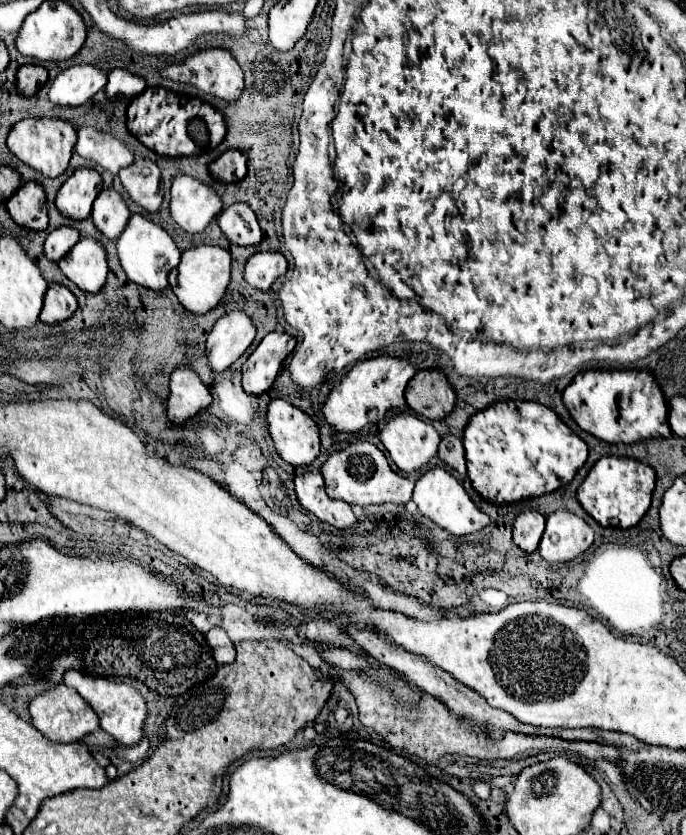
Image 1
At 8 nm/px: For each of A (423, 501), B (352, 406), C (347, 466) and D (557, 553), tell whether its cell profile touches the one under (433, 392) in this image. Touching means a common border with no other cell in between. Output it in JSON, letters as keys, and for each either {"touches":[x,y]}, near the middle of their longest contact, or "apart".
{"A":"apart","B":{"touches":[406,388]},"C":"apart","D":"apart"}

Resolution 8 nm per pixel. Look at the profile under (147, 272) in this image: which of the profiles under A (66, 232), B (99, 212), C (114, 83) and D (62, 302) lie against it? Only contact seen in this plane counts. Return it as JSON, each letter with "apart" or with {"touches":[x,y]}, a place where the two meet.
{"A":"apart","B":{"touches":[124,229]},"C":"apart","D":"apart"}

